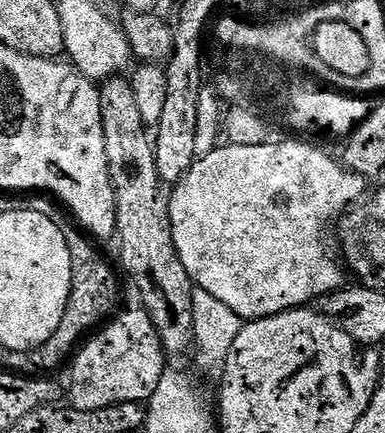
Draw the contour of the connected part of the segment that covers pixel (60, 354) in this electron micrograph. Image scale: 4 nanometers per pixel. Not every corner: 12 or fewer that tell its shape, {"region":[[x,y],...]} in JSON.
{"region":[[82,231],[67,232],[65,318],[34,359],[55,368],[112,315],[114,270]]}

